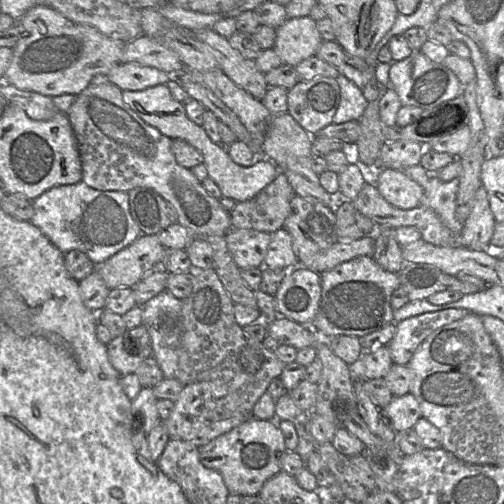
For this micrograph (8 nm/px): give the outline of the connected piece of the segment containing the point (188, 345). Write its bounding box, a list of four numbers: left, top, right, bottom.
[175,269,286,413]

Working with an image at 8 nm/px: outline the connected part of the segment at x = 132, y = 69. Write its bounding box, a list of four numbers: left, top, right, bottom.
[106,63,171,91]

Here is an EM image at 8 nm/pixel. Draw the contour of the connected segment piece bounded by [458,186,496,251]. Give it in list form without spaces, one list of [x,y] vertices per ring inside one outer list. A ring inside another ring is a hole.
[[[481,186],[473,199],[471,212],[463,224],[458,243],[473,250],[486,250],[495,227],[495,219],[490,210],[487,192]]]

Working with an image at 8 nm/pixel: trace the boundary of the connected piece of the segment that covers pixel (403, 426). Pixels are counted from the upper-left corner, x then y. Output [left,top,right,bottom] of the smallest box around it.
[383,393,422,433]

